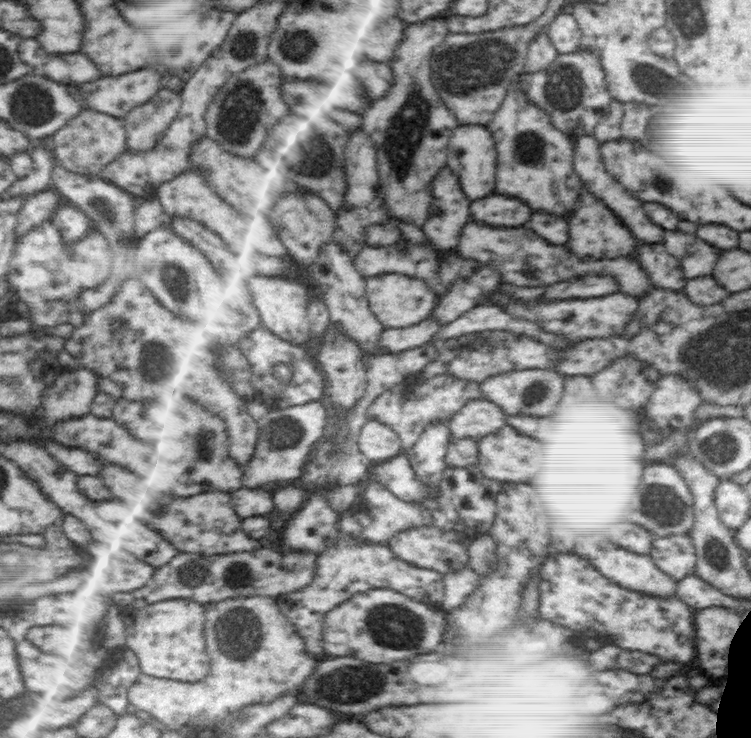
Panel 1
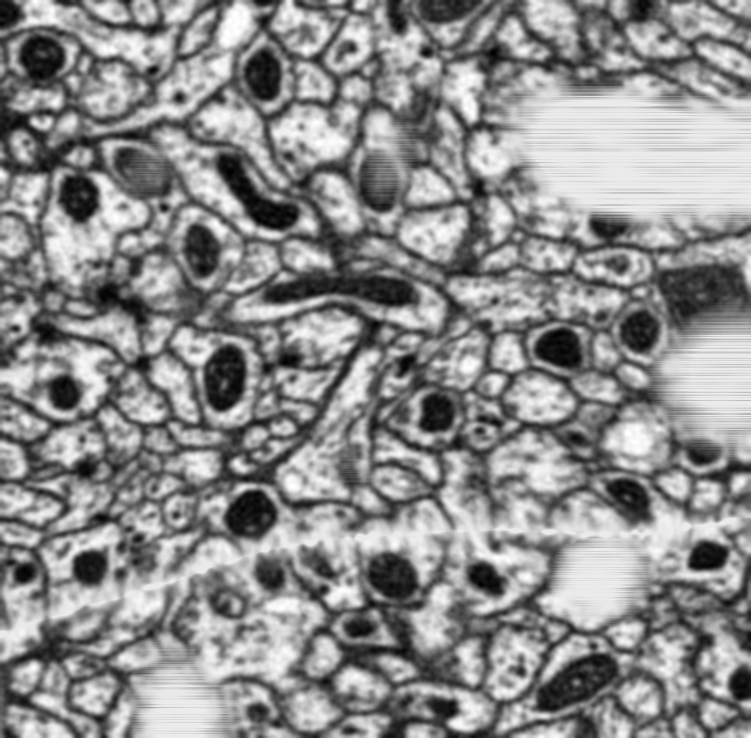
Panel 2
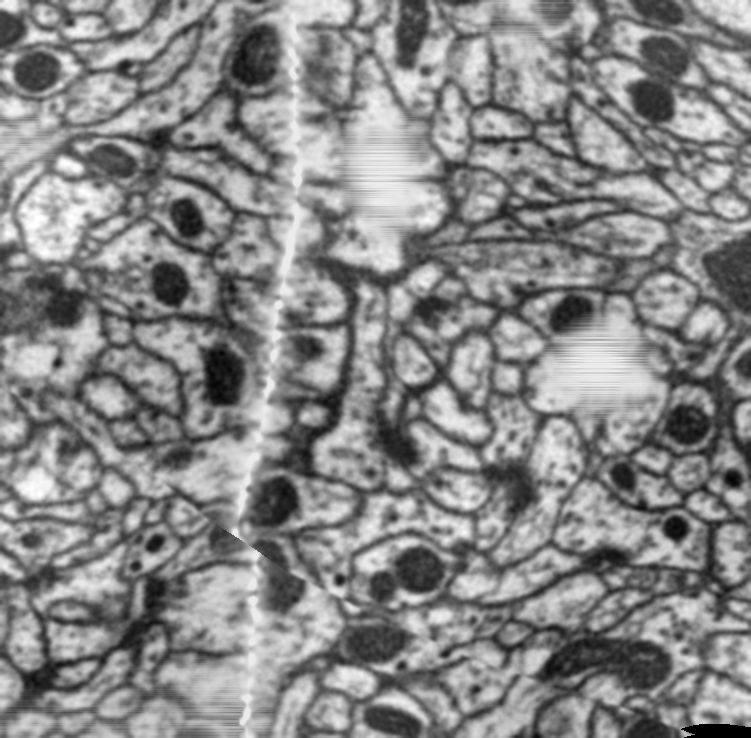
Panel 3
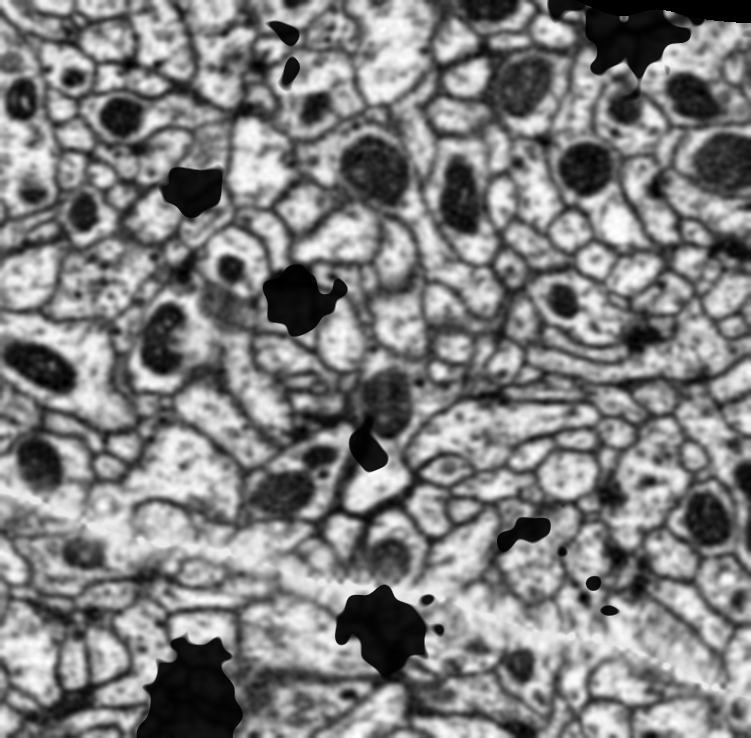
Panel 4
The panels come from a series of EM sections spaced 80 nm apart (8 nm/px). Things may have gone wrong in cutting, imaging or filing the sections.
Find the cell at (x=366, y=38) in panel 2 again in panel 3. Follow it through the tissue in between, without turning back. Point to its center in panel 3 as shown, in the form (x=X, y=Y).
(x=372, y=0)

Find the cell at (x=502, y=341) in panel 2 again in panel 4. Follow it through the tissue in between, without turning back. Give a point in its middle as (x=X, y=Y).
(x=527, y=457)

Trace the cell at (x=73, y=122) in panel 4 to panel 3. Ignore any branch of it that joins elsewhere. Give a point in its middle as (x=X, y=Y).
(x=12, y=108)

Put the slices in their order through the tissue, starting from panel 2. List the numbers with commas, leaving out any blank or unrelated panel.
2, 3, 1, 4

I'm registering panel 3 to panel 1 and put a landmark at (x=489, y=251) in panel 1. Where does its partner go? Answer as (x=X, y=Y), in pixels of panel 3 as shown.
(x=496, y=163)

